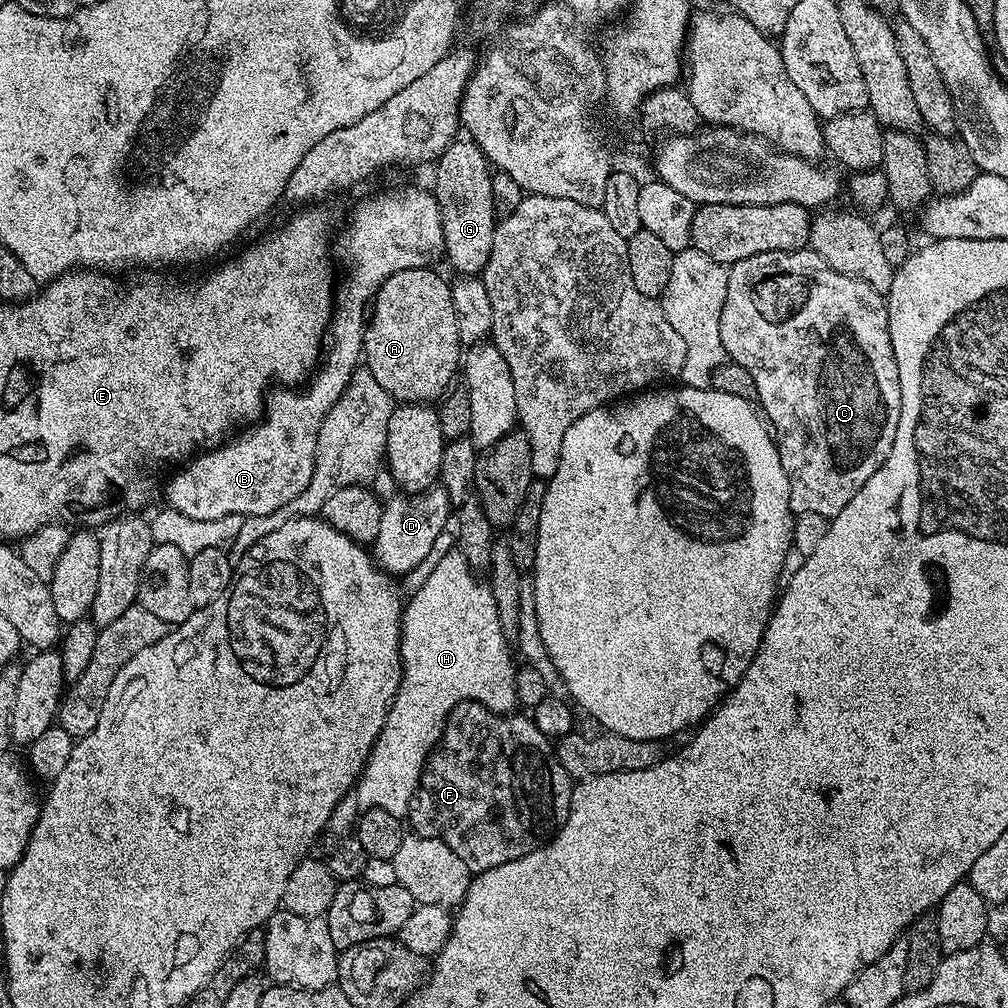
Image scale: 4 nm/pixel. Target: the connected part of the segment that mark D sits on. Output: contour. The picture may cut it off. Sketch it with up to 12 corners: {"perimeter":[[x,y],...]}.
{"perimeter":[[442,486],[384,504],[370,551],[401,578],[440,540],[454,505]]}

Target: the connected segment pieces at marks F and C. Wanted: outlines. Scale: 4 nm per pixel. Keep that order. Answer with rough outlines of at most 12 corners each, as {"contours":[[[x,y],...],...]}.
{"contours":[[[450,710],[406,820],[474,874],[566,822],[527,715]],[[811,250],[728,268],[754,378],[793,513],[886,462],[888,305]]]}

